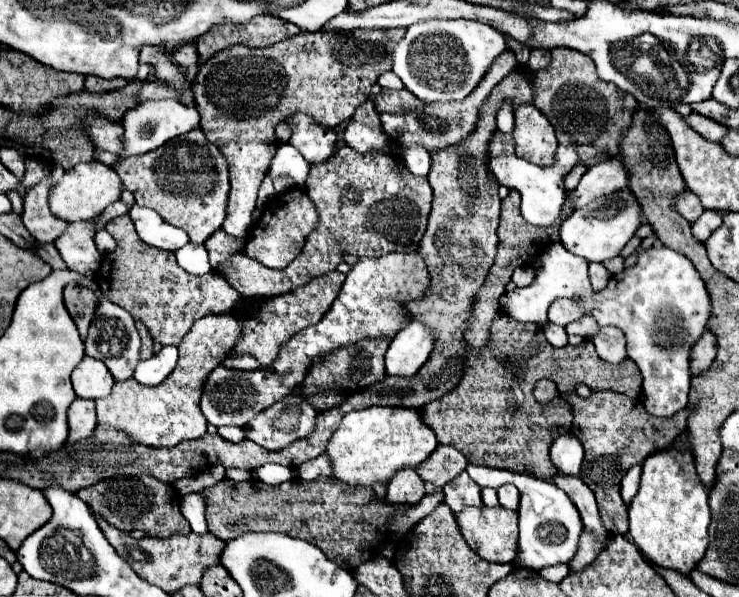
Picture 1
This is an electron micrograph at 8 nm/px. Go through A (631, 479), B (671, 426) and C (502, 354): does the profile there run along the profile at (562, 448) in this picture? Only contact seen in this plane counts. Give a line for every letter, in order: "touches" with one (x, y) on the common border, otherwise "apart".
A: apart
B: touches (583, 450)
C: touches (549, 451)

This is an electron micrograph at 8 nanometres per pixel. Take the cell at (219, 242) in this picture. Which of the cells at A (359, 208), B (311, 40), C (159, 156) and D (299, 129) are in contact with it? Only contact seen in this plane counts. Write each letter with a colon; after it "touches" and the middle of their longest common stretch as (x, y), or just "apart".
A: touches (234, 255)
B: touches (231, 235)
C: touches (211, 234)
D: apart

